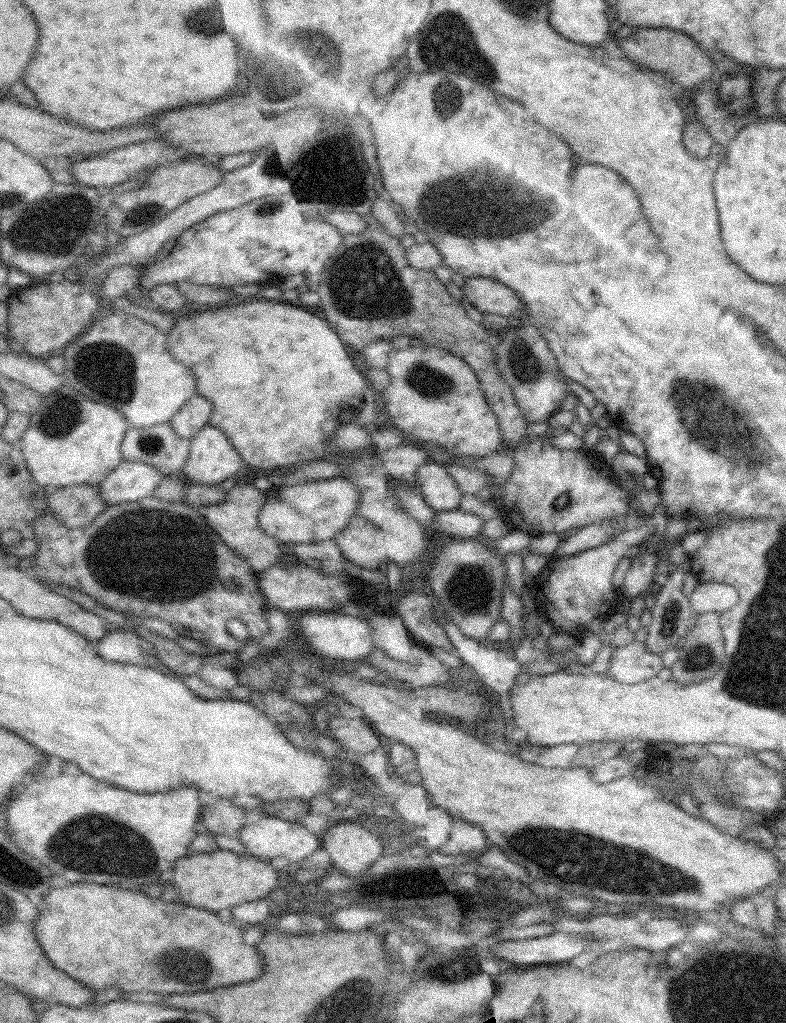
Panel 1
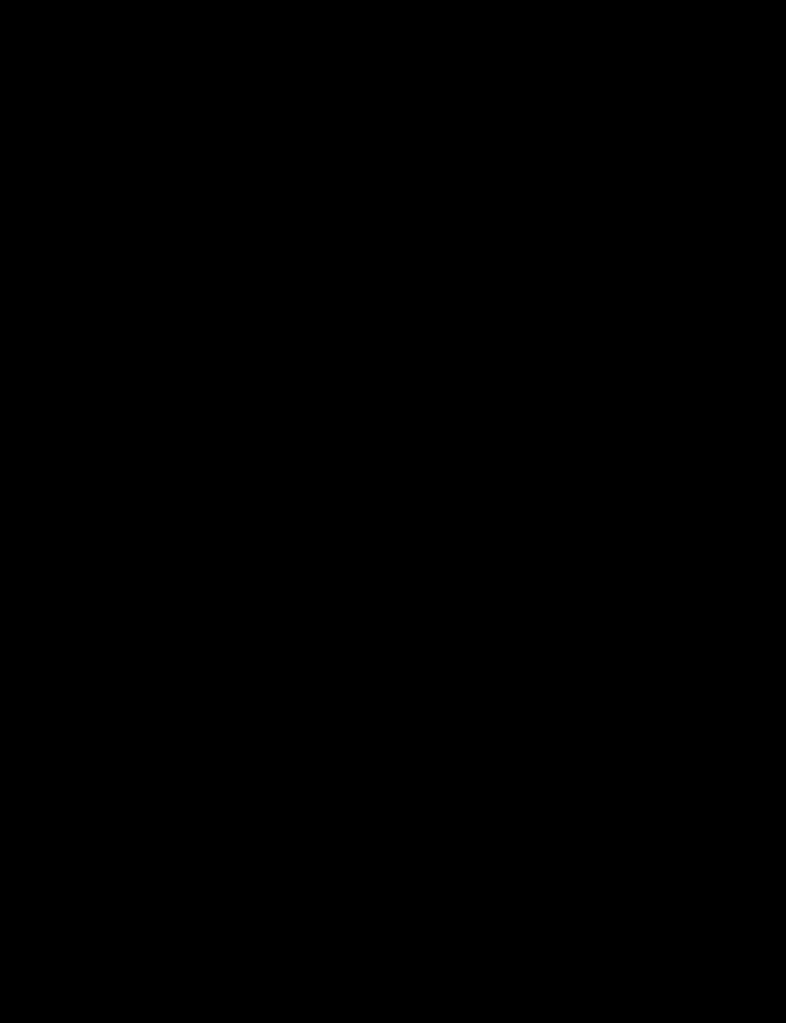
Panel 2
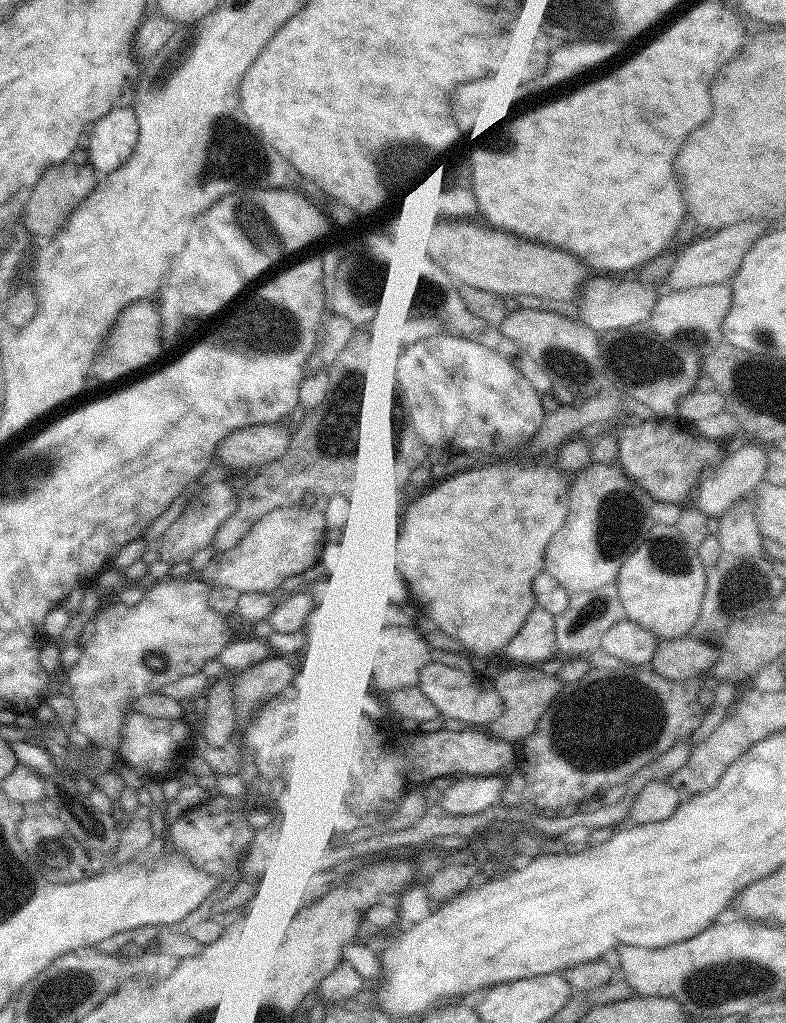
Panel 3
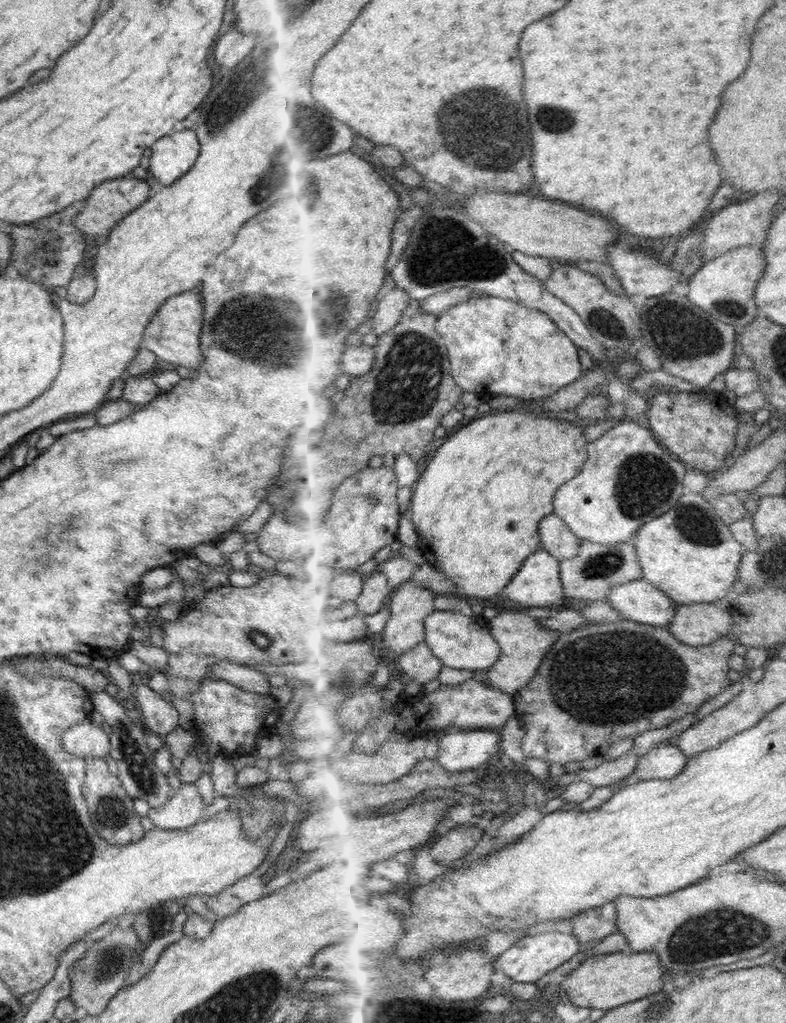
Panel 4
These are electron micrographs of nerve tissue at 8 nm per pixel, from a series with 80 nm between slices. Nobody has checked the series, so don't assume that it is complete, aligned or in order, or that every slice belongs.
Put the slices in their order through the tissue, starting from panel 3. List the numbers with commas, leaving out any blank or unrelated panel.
3, 4, 1

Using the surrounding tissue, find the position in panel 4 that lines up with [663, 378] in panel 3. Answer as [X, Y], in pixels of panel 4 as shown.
[701, 350]

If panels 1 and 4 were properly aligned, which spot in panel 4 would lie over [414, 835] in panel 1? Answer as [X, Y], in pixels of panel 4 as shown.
[382, 959]

